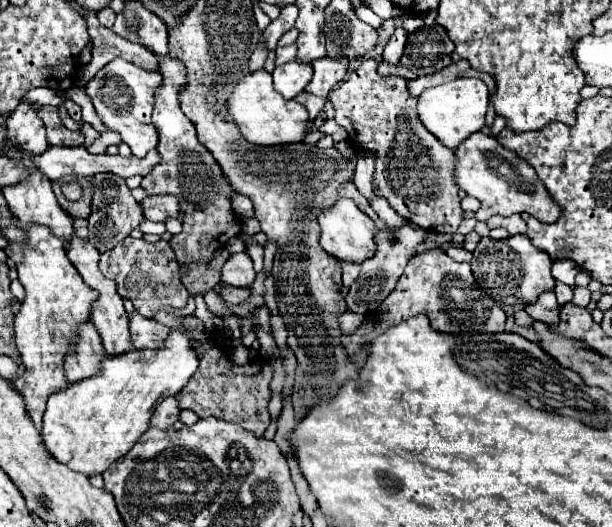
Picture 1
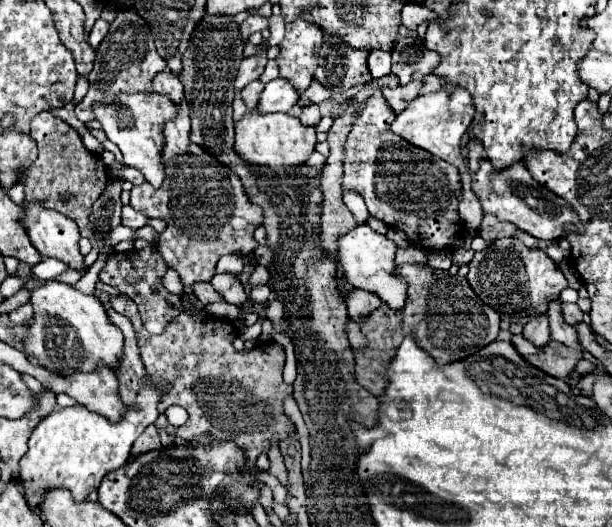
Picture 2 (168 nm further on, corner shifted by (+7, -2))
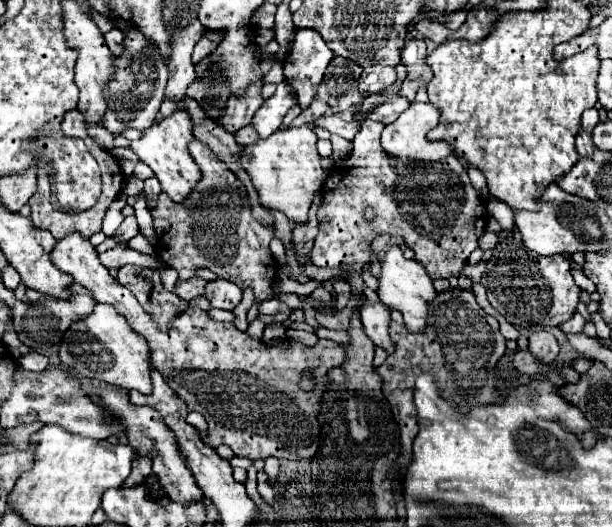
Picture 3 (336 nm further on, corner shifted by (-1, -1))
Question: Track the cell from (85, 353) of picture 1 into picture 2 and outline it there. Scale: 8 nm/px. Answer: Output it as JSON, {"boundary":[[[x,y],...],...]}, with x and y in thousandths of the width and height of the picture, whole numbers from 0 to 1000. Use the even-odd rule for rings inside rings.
{"boundary":[[[173,694],[150,710],[114,710],[114,713],[85,713],[78,721],[85,744],[105,744],[118,751],[134,770],[173,789],[173,797],[193,797],[206,770],[193,751],[193,717]]]}

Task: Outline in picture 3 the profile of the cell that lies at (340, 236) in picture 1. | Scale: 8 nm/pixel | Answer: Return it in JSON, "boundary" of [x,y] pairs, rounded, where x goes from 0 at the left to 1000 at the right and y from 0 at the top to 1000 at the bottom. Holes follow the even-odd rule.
{"boundary":[[[637,465],[621,488],[621,526],[618,526],[618,564],[634,586],[647,586],[660,598],[660,613],[670,628],[690,628],[696,617],[696,575],[709,567],[712,548],[696,518],[696,510],[683,495],[670,495],[657,484],[650,465]]]}

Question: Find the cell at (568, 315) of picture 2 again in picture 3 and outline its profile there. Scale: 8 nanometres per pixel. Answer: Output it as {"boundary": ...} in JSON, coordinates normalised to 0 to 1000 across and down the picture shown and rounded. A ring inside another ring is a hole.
{"boundary":[[[941,590],[941,594],[935,598],[935,605],[928,605],[925,613],[915,617],[915,624],[918,624],[922,632],[948,632],[948,628],[954,624],[954,617],[958,617],[958,605]]]}

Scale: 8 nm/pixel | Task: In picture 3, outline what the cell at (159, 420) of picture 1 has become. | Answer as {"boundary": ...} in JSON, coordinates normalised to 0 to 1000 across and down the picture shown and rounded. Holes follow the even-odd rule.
{"boundary":[[[225,863],[216,879],[216,898],[209,901],[209,909],[203,913],[206,924],[216,924],[216,920],[225,920],[232,917],[232,909],[248,894],[248,871],[245,863]]]}

